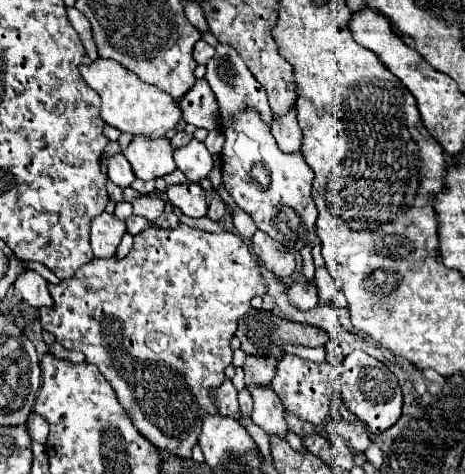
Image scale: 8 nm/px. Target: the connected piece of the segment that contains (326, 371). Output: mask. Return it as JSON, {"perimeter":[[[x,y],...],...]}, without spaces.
{"perimeter":[[[283,354],[283,358],[277,362],[277,372],[273,376],[271,388],[281,398],[283,406],[297,414],[301,420],[307,420],[315,426],[325,426],[329,416],[329,402],[331,394],[337,386],[337,378],[341,376],[341,368],[329,364],[329,362],[309,362],[293,354]]]}

